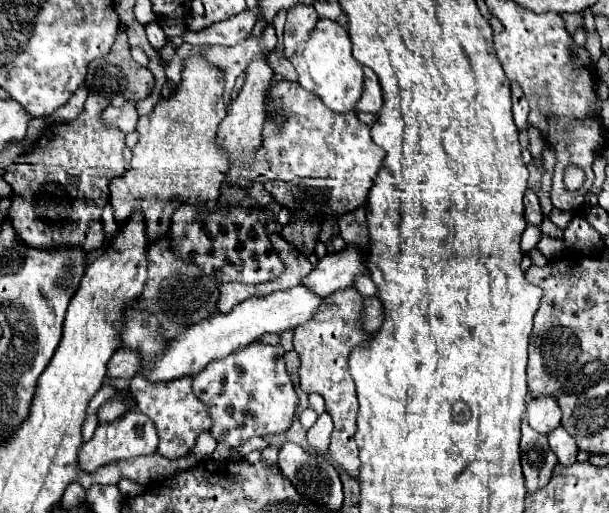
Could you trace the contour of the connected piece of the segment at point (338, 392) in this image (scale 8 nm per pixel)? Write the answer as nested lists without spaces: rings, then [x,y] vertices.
[[[344,289],[336,291],[328,297],[328,307],[320,309],[316,317],[310,323],[304,323],[294,329],[294,351],[300,357],[300,387],[306,393],[318,393],[326,401],[326,413],[334,421],[332,431],[332,443],[328,449],[330,459],[346,471],[350,477],[358,477],[360,473],[360,459],[358,449],[354,443],[354,431],[356,431],[356,411],[358,411],[358,399],[352,375],[348,373],[348,357],[352,349],[360,343],[370,341],[372,333],[362,329],[360,317],[362,317],[362,295],[356,289]]]

